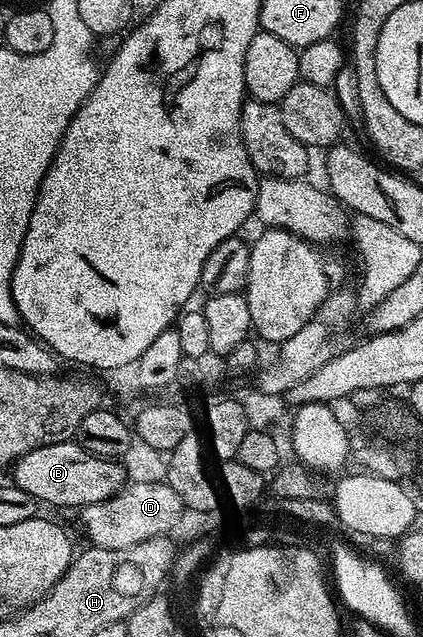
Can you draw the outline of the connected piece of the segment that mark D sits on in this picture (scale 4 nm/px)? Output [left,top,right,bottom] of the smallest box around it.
[81,481,184,549]

